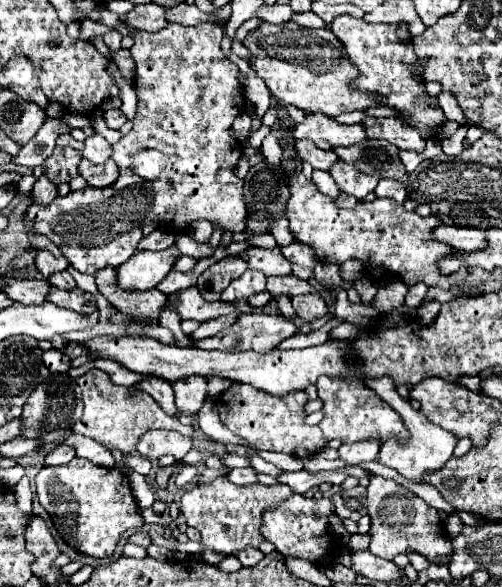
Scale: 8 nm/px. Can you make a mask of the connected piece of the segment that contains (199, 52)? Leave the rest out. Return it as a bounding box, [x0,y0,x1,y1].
[25,22,247,274]

